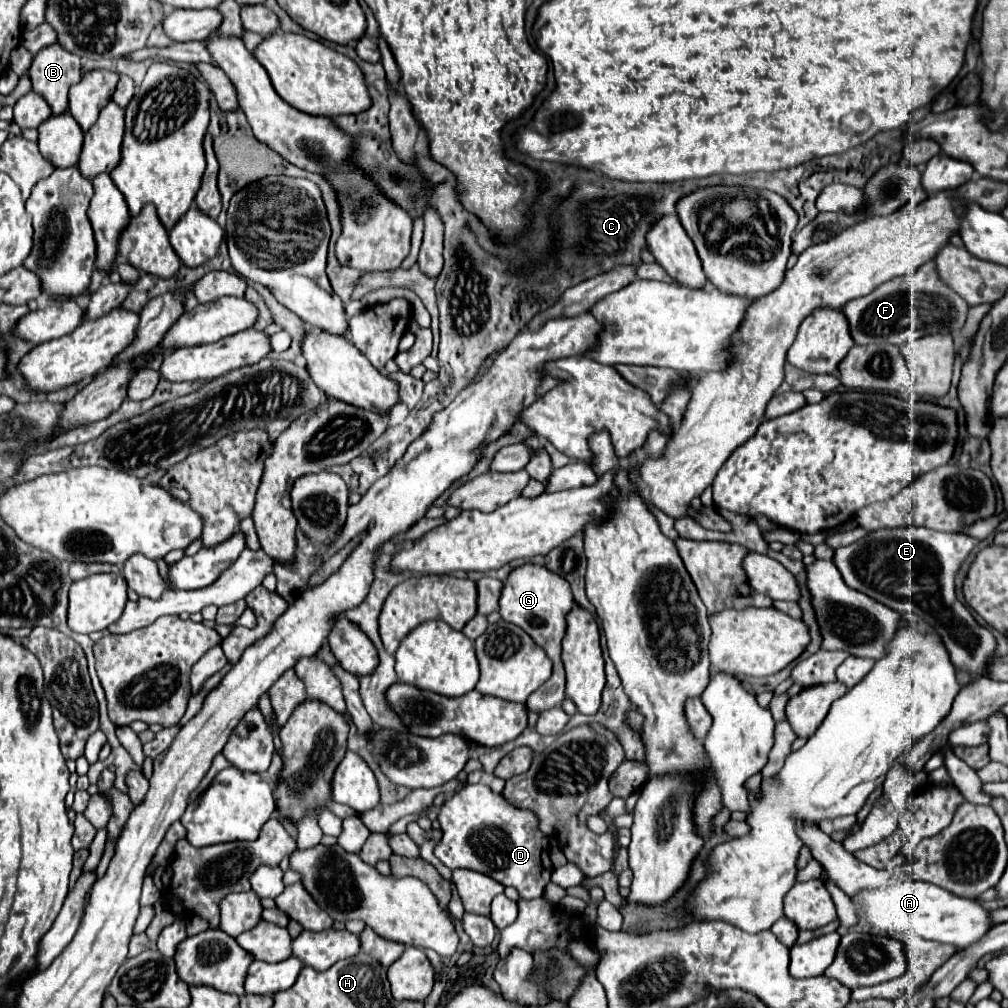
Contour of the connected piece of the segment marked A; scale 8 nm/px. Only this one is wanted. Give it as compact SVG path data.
M908 881L886 889L864 891L854 899L854 905L858 907L858 915L880 933L914 931L924 939L950 943L956 949L974 945L994 927L990 913L978 901L956 897L954 893L926 881Z

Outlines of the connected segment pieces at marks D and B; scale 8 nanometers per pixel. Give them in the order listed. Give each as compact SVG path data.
M484 783L466 785L460 793L456 793L452 799L448 799L442 809L438 811L438 821L444 831L442 839L434 847L434 855L448 867L448 869L472 869L478 873L484 873L504 887L514 887L520 897L534 899L542 897L544 887L550 881L550 875L554 871L550 853L548 853L548 837L538 827L538 817L528 809L518 809L512 803L508 803L502 795L494 793Z
M52 43L34 55L28 75L32 89L42 93L52 115L60 115L68 109L68 89L82 79L80 57Z

